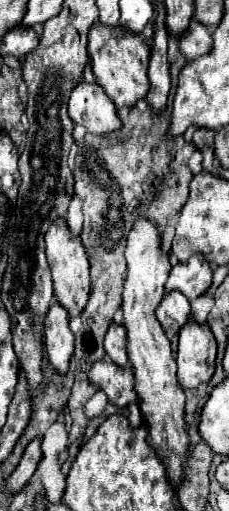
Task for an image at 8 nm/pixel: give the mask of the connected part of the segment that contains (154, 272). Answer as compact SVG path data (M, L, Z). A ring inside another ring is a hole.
M138 218L126 246L128 276L124 280L122 292L122 312L126 328L126 350L128 360L134 368L134 390L138 392L138 406L144 418L144 428L148 430L148 444L162 458L168 478L176 488L182 480L182 464L188 452L188 434L184 424L184 390L176 378L176 360L172 358L170 340L166 338L158 318L156 308L164 296L164 284L170 274L168 256L160 250L160 232L158 228L144 218Z

